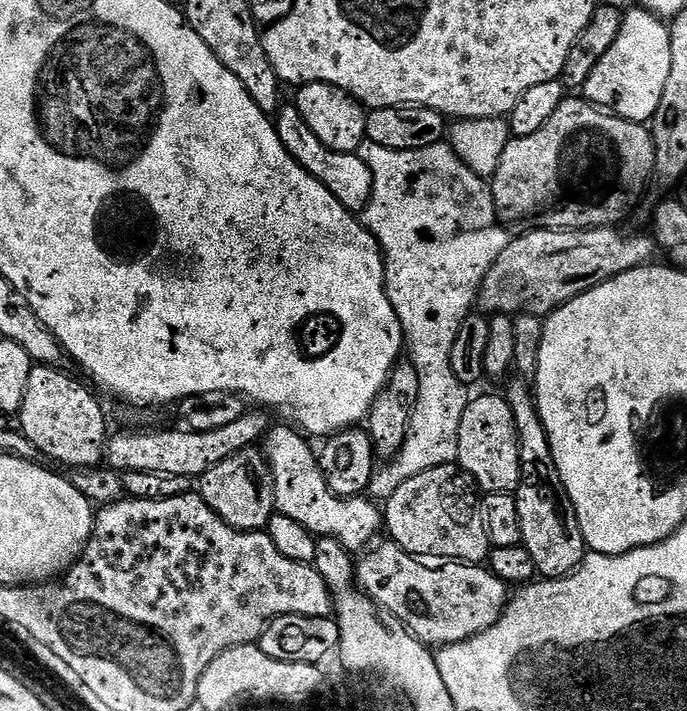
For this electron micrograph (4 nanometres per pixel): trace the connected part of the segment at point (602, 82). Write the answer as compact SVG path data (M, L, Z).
M633 6L623 13L617 40L606 50L594 66L589 80L583 86L582 96L588 103L614 116L635 124L647 125L658 102L662 102L662 89L670 75L669 25L661 17L645 8Z

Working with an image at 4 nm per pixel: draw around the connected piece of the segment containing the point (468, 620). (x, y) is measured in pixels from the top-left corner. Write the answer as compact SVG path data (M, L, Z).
M391 542L379 544L369 547L359 557L356 566L356 583L361 589L364 587L363 595L367 599L379 604L385 612L394 614L394 618L403 622L408 627L408 631L424 644L443 646L474 638L485 632L490 626L497 624L500 615L508 607L509 585L492 575L487 567L459 562L444 562L439 566L433 566L423 559L410 555L406 550L399 548L397 544Z

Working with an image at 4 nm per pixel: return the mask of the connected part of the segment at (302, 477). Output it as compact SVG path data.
M273 426L262 441L264 459L272 472L275 511L286 518L294 518L294 522L302 522L317 538L329 536L342 542L348 552L363 553L382 532L381 509L364 496L335 496L320 468L317 453L312 453L308 445L311 443L295 427L284 427L288 428Z

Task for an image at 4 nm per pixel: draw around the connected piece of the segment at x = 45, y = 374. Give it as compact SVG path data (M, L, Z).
M56 366L33 367L26 398L18 413L19 431L34 442L41 457L49 456L53 465L65 464L68 470L95 468L105 459L110 435L104 408L87 383L79 384L74 377L60 371L64 370Z

